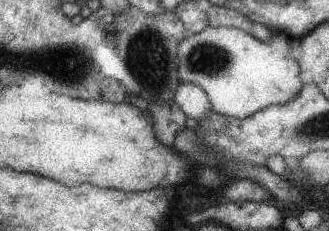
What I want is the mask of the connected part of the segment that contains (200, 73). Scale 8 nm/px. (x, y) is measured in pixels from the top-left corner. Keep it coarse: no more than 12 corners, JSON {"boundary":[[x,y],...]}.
{"boundary":[[206,27],[177,44],[181,83],[244,119],[301,94],[291,40]]}

